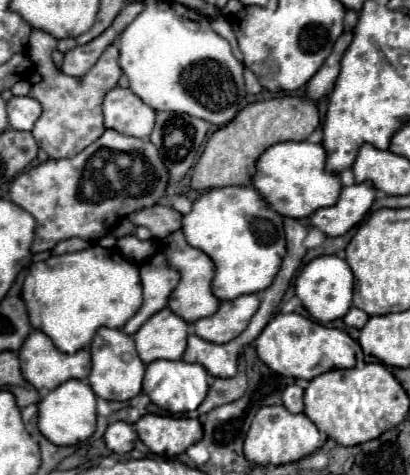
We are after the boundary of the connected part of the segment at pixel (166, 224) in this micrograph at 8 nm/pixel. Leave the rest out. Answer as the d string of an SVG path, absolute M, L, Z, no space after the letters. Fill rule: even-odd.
M154 204L150 208L142 208L136 210L132 214L126 216L134 226L146 226L154 238L162 238L168 236L170 232L180 230L180 218L182 214L174 212L170 206L162 206L162 204Z

